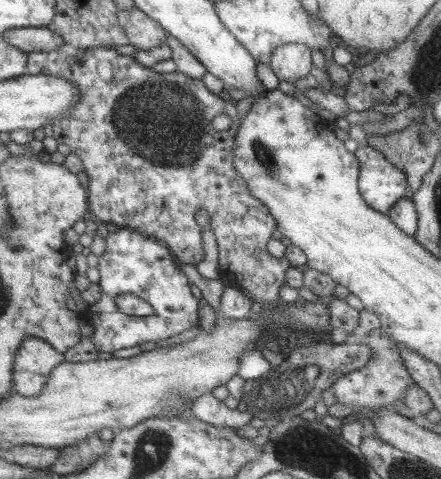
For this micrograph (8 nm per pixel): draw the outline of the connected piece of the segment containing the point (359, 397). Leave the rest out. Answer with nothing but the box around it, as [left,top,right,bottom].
[329,328,413,409]

